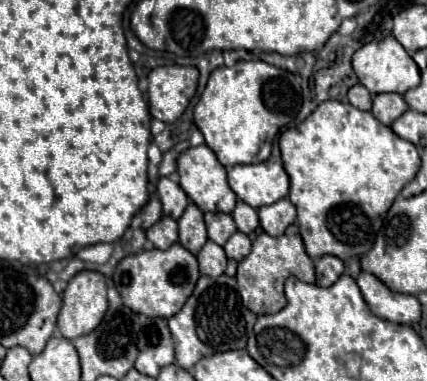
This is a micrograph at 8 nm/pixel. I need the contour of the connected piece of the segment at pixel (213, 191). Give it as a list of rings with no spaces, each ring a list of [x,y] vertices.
[[[207,145],[199,147],[189,147],[185,153],[179,155],[177,159],[177,173],[181,177],[179,185],[187,193],[187,197],[205,213],[205,211],[221,211],[221,213],[231,213],[237,203],[237,195],[227,183],[227,171],[225,167],[217,161],[215,153]]]

